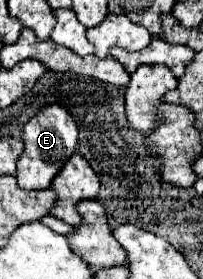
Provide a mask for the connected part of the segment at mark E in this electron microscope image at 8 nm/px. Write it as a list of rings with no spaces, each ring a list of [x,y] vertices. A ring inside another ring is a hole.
[[[48,105],[38,111],[24,125],[24,151],[18,159],[16,179],[22,189],[48,189],[54,175],[60,171],[62,163],[70,159],[78,143],[78,127],[72,115],[60,105]]]

